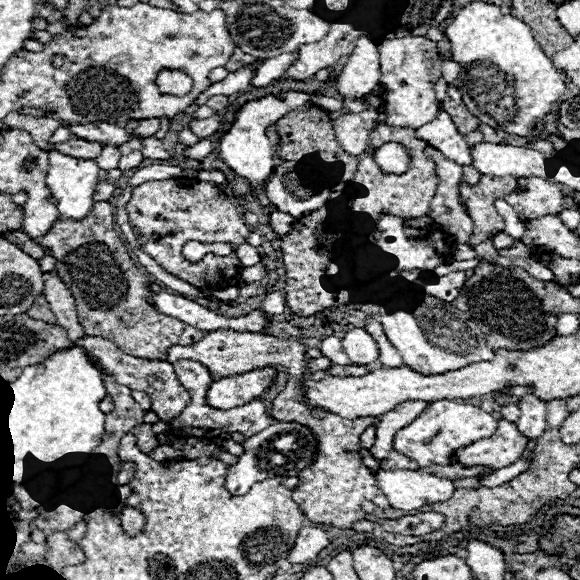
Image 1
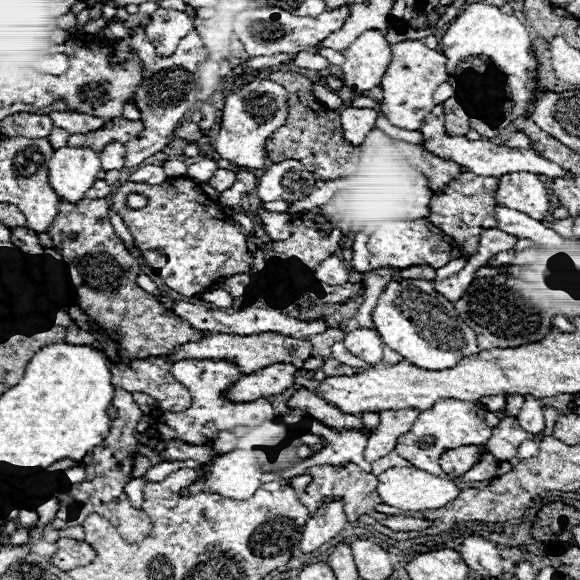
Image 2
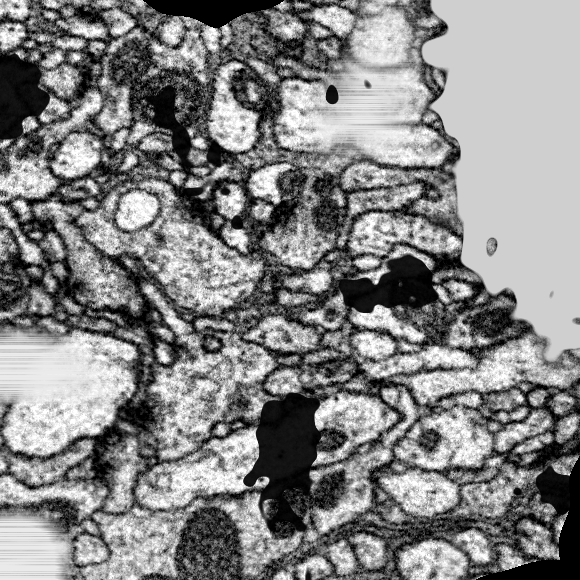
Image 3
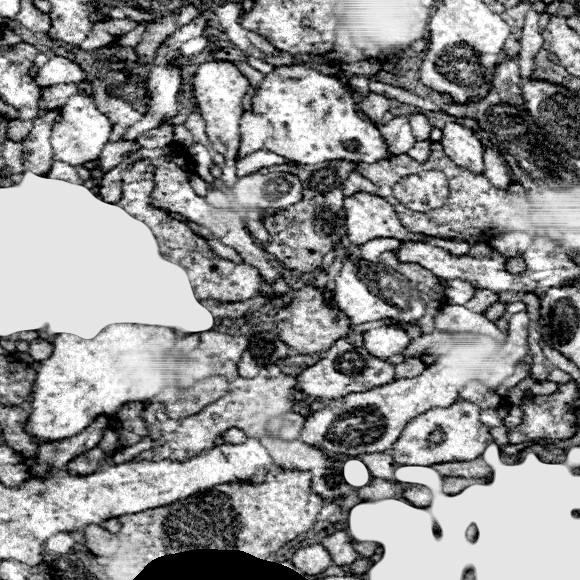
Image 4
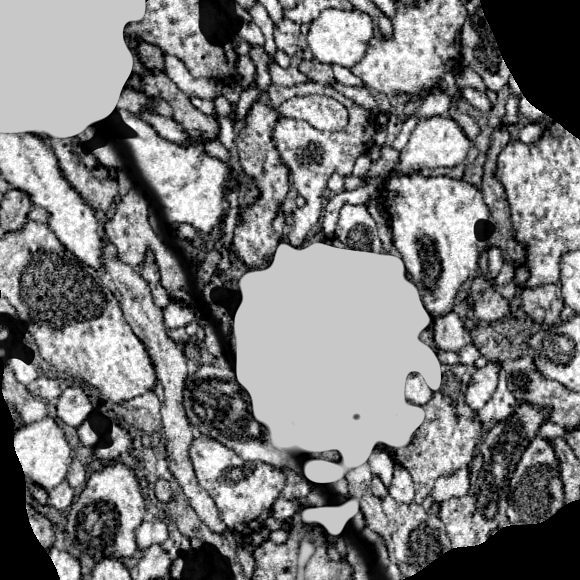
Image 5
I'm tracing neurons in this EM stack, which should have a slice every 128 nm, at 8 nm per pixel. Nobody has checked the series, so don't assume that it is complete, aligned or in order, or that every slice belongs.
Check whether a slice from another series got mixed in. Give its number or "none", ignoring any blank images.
none

